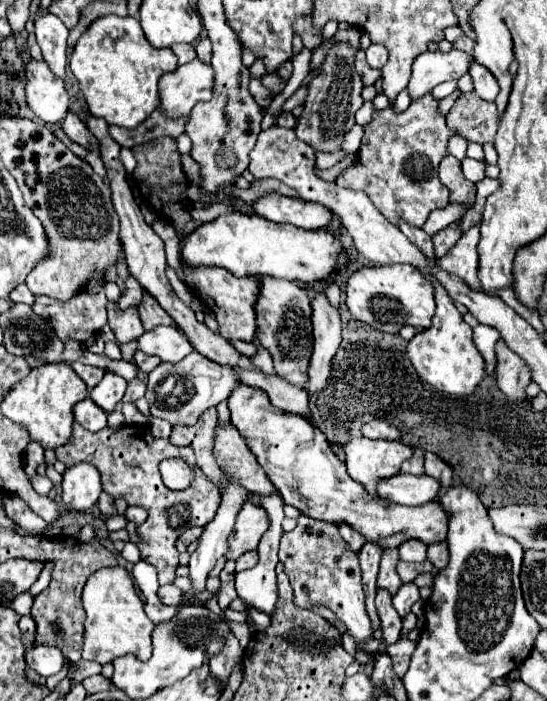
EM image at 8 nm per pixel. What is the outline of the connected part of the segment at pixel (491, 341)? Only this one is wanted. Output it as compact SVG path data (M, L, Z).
M479 323L473 329L473 343L475 343L475 347L479 349L479 353L485 359L487 375L495 373L495 365L497 365L495 363L495 343L497 343L497 339L499 339L499 333L493 327L489 327L489 325L481 325Z

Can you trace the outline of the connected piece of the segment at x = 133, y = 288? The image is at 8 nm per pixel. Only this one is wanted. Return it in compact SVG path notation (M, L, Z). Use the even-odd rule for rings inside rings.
M129 277L125 281L125 285L127 285L127 291L125 291L125 295L121 295L121 301L119 301L121 309L125 309L125 307L139 307L141 301L143 301L141 285L137 285L135 277Z

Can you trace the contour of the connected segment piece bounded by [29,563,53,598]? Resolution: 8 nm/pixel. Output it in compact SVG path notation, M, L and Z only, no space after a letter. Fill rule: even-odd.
M46 563L37 581L30 587L29 592L35 598L39 593L45 590L50 581L53 570L53 563Z

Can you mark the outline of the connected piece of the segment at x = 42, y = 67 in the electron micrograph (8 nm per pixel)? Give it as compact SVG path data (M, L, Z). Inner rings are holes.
M29 59L25 65L25 95L29 109L45 123L61 123L69 111L69 95L63 79L55 77L45 61Z

